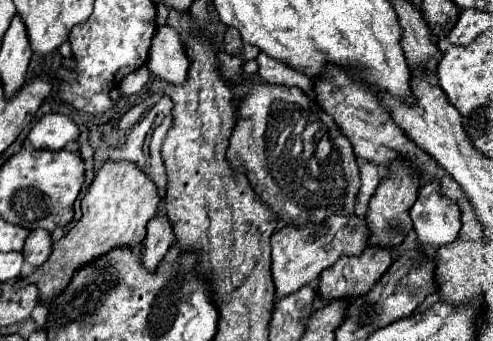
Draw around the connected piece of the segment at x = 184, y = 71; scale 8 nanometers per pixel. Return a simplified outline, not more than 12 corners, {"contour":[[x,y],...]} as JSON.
{"contour":[[156,28],[146,66],[172,86],[184,84],[190,62],[180,36]]}

